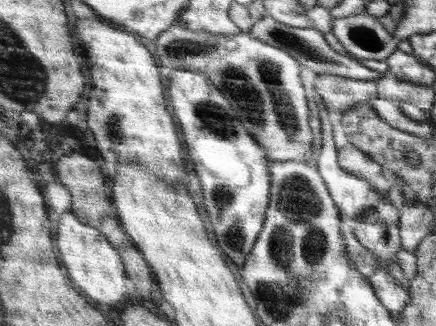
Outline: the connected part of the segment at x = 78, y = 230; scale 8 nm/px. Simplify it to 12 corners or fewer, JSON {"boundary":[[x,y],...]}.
{"boundary":[[72,212],[56,220],[74,284],[100,304],[126,300],[121,254]]}

